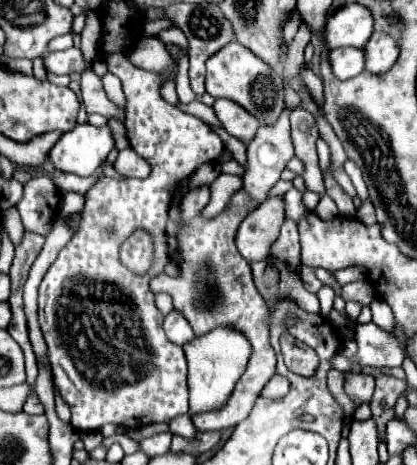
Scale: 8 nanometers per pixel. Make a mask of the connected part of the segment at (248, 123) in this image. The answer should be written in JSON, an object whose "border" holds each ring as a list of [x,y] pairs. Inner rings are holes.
{"border":[[[224,98],[216,100],[214,112],[218,120],[222,122],[224,130],[236,136],[238,140],[242,140],[244,144],[250,142],[250,138],[254,138],[254,130],[258,130],[260,126],[260,120],[256,116],[252,116],[250,112],[246,112],[242,106],[238,106],[232,100],[224,100]]]}

